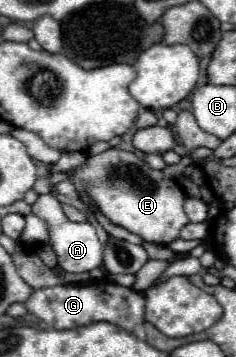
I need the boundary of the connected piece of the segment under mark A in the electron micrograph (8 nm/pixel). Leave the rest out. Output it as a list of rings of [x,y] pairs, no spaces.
[[[53,194],[39,196],[39,200],[33,204],[33,214],[39,216],[49,226],[49,246],[57,254],[57,262],[59,262],[61,270],[65,270],[65,272],[89,272],[89,270],[95,270],[101,266],[103,246],[97,240],[95,228],[89,222],[83,222],[83,224],[71,222],[63,212],[61,202]]]

